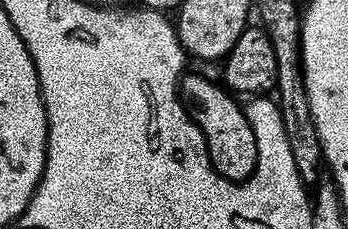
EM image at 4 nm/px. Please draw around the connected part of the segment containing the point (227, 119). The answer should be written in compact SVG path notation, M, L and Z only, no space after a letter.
M186 73L183 74L178 84L178 94L191 121L196 124L204 137L214 171L226 179L231 179L233 183L242 183L245 179L249 179L256 169L258 132L255 131L253 122L244 110L243 104L241 107L237 103L239 100L221 82L218 83L213 83L206 75Z

